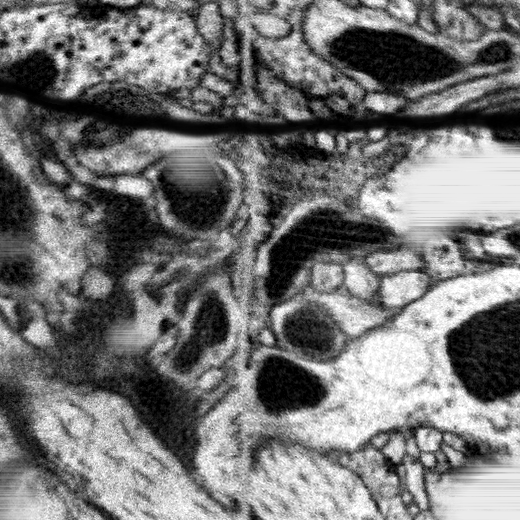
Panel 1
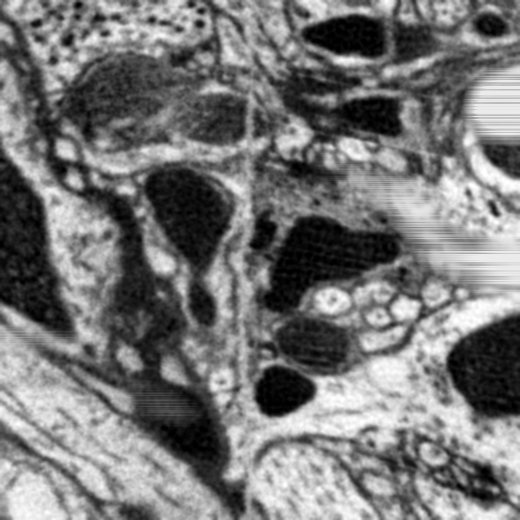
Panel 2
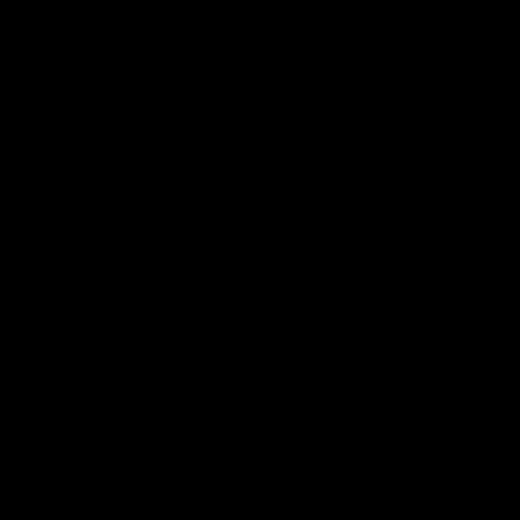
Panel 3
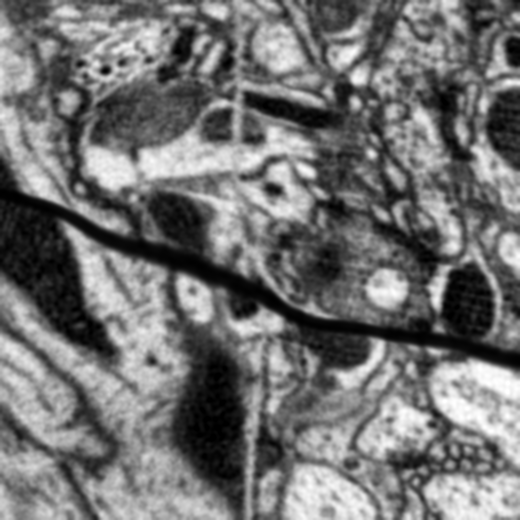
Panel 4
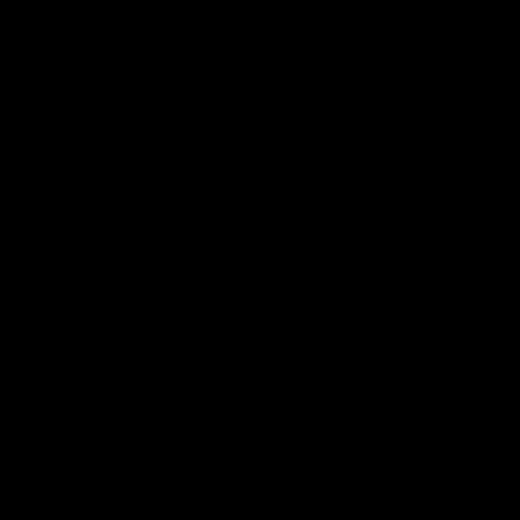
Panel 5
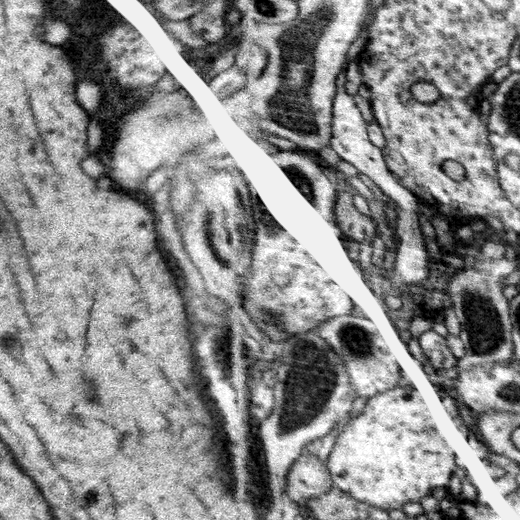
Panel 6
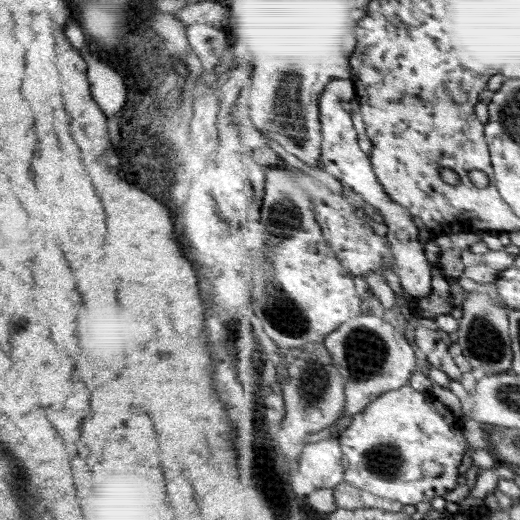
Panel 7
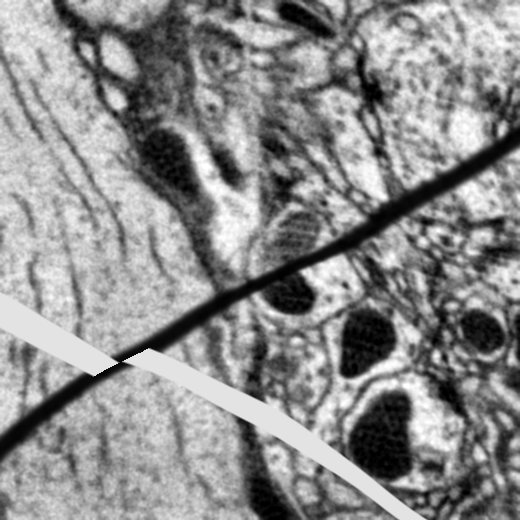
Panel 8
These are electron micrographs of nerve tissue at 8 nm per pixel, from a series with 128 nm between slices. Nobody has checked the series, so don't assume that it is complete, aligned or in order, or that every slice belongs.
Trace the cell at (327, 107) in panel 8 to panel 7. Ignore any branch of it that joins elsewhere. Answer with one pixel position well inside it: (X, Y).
(343, 158)

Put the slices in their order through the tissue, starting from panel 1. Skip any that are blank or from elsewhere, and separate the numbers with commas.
1, 2, 4, 6, 7, 8

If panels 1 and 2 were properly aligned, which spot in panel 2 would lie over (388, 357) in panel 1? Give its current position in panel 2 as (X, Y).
(387, 371)

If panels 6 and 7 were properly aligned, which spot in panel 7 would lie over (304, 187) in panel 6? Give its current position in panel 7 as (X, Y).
(291, 197)

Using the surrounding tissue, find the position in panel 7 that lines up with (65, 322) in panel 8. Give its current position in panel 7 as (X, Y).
(47, 322)

